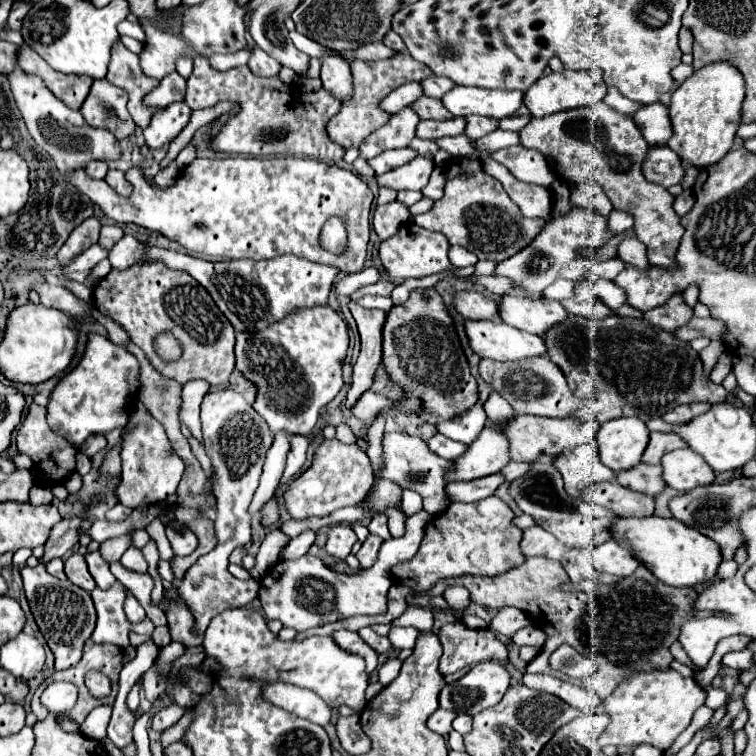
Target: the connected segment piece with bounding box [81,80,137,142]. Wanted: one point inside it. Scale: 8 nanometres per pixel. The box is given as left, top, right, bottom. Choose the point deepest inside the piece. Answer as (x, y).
(101, 110)

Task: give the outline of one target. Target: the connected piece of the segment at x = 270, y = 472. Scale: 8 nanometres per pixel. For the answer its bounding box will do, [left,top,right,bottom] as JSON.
[249,430,289,514]

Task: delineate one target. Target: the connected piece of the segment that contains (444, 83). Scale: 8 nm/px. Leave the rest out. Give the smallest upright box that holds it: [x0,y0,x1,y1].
[423,76,455,98]

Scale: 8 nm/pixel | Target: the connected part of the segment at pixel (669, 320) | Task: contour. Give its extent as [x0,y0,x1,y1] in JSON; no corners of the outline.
[645,294,693,330]

